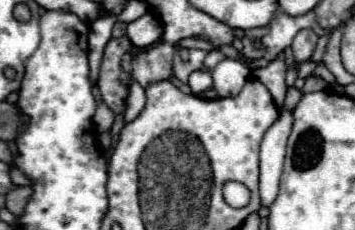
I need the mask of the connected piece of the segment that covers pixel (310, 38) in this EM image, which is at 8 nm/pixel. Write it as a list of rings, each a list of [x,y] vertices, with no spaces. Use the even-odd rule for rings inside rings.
[[[301,30],[295,38],[293,38],[293,44],[291,44],[291,50],[295,54],[295,60],[297,64],[301,62],[307,62],[317,46],[317,34],[313,30]]]

